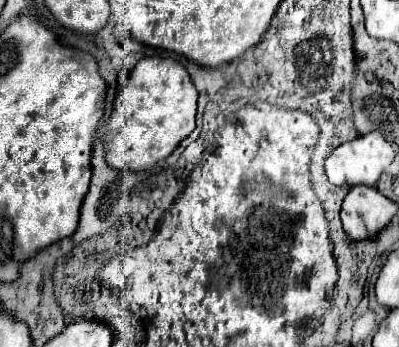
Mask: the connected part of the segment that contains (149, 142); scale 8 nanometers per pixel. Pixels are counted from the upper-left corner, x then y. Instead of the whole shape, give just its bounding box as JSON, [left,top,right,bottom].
[105,57,197,171]

